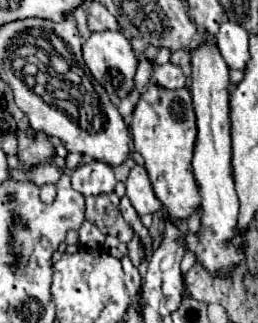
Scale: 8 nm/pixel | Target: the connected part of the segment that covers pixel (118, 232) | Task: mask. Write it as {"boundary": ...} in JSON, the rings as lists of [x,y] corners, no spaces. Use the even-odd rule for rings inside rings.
{"boundary":[[[115,192],[89,196],[85,202],[85,218],[93,222],[103,234],[117,236],[121,242],[129,242],[133,238],[131,226],[123,220],[119,212],[119,196]]]}

